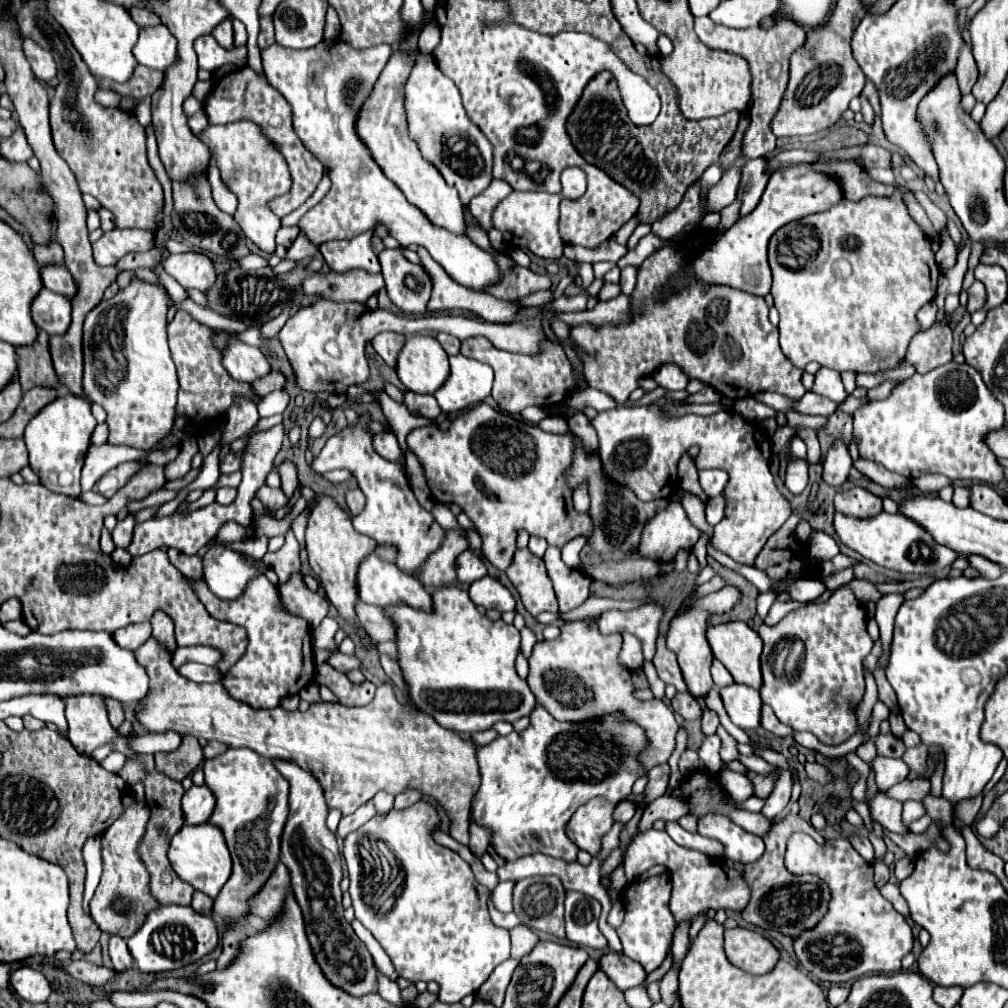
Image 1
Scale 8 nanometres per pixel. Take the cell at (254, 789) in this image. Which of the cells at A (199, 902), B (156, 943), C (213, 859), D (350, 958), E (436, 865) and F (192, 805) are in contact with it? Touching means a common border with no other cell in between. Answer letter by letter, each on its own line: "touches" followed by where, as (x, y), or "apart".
A: touches (212, 907)
B: touches (214, 922)
C: touches (229, 855)
D: touches (287, 805)
E: apart
F: touches (213, 797)

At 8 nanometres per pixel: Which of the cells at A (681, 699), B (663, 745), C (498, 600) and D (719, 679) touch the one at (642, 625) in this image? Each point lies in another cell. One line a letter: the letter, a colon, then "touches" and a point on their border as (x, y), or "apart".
A: apart
B: touches (607, 632)
C: apart
D: apart

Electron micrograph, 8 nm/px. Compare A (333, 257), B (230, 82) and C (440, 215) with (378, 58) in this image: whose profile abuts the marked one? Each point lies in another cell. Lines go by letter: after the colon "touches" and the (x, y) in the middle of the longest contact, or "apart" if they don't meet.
A: touches (346, 238)
B: touches (292, 121)
C: touches (381, 168)

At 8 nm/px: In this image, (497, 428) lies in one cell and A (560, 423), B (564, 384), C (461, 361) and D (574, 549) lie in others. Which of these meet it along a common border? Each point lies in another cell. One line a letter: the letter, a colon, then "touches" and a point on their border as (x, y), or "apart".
A: touches (552, 432)
B: touches (504, 411)
C: touches (470, 407)
D: touches (574, 539)

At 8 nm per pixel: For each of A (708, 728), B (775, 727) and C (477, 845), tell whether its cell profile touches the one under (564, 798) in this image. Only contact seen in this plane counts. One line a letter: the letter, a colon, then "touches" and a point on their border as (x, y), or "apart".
A: apart
B: apart
C: touches (484, 828)

